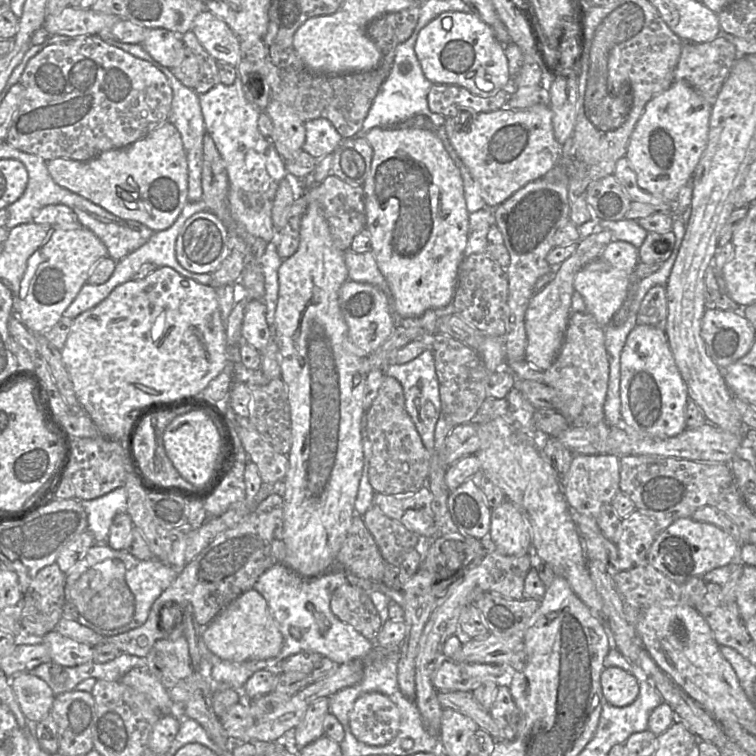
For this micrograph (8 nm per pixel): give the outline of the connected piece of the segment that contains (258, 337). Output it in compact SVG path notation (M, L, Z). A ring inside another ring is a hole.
M253 299L244 308L241 327L242 342L262 351L270 339L272 331L266 320L266 307L262 300Z

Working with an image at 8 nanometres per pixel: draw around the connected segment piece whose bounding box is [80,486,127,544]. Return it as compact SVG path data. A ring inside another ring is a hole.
M124 486L106 495L80 500L87 514L87 530L93 535L96 544L107 544L113 519L121 512L126 512L127 491Z

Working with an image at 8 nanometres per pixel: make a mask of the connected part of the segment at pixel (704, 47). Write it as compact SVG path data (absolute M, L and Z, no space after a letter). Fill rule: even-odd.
M720 36L710 42L683 42L674 70L674 81L686 81L707 102L713 104L737 58L738 51L735 46Z

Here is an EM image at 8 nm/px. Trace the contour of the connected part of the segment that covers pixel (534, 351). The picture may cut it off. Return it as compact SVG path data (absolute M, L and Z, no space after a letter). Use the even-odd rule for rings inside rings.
M607 229L581 238L573 254L555 268L554 279L531 297L524 321L527 335L525 362L533 368L544 372L553 364L562 346L572 314L575 275L586 264L599 258L605 247L612 241L612 233Z

